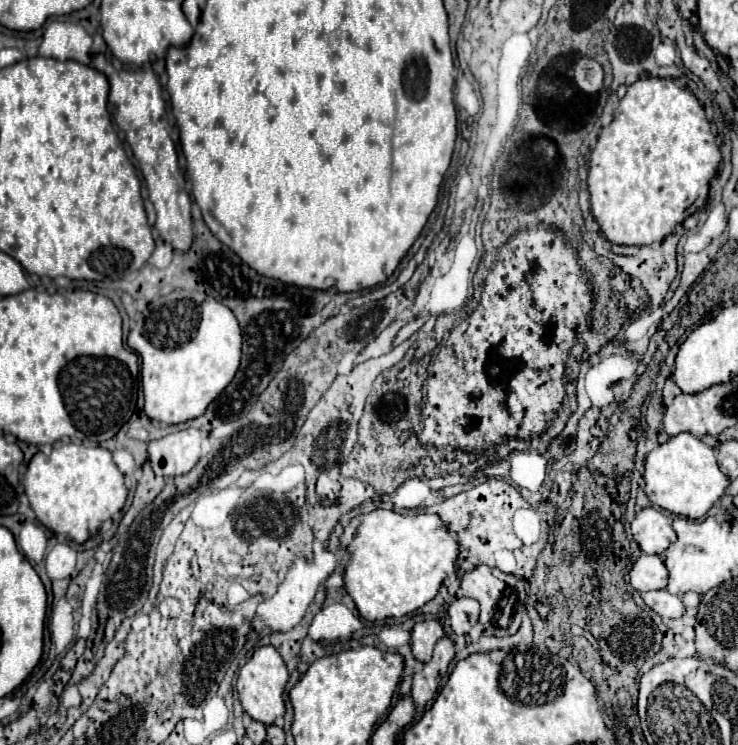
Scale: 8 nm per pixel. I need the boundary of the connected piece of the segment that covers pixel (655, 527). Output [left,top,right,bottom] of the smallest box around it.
[632,508,676,554]

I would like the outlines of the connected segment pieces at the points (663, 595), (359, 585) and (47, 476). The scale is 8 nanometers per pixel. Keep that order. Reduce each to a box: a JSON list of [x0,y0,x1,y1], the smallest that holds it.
[[642,590,684,622],[340,510,460,621],[24,444,128,544]]

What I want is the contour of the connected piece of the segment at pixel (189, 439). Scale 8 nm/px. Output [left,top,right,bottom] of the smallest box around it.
[148,428,202,476]

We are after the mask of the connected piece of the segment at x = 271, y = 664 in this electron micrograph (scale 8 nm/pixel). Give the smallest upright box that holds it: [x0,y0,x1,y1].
[236,646,288,726]

